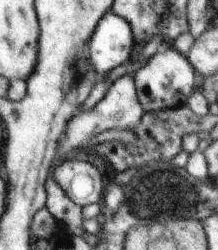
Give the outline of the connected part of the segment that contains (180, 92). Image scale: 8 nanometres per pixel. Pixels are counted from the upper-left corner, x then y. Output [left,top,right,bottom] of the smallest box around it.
[133,47,195,112]

